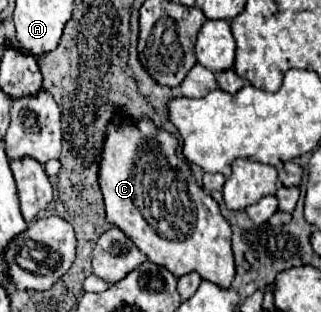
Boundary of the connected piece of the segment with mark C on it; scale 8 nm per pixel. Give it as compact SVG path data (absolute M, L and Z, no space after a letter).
M114 116L106 128L106 140L102 146L98 182L104 196L106 220L118 226L146 256L158 266L168 268L174 276L198 272L204 280L210 280L222 288L228 288L234 278L234 256L230 248L232 228L224 220L218 203L204 194L196 184L196 178L182 154L178 154L180 140L156 128L150 118L126 120L126 116Z

